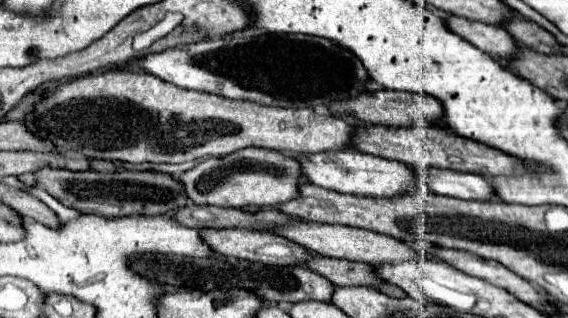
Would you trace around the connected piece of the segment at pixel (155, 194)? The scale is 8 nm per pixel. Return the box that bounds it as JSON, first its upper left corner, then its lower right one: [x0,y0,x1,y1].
[36,167,190,215]

